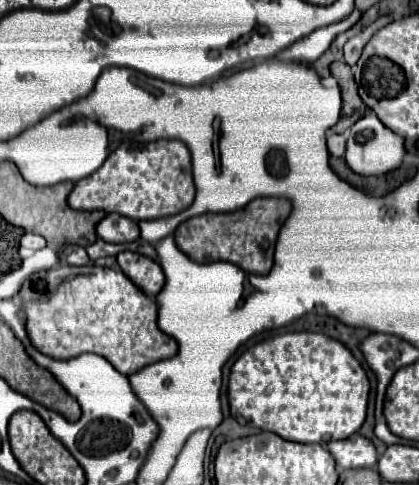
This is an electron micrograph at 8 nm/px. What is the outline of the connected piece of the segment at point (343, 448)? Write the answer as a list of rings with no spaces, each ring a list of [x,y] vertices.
[[[355,433],[343,441],[331,441],[327,445],[329,453],[335,457],[337,465],[343,469],[359,469],[359,467],[375,467],[377,451],[371,439]]]

